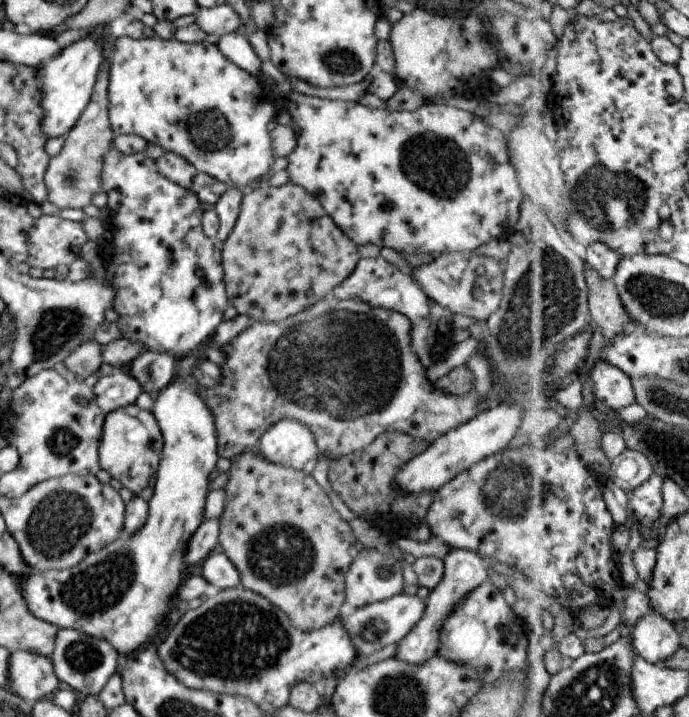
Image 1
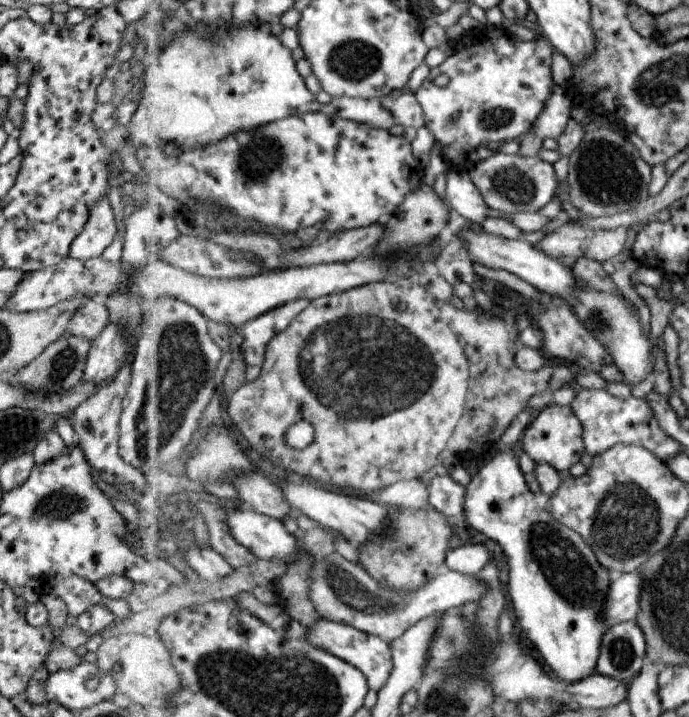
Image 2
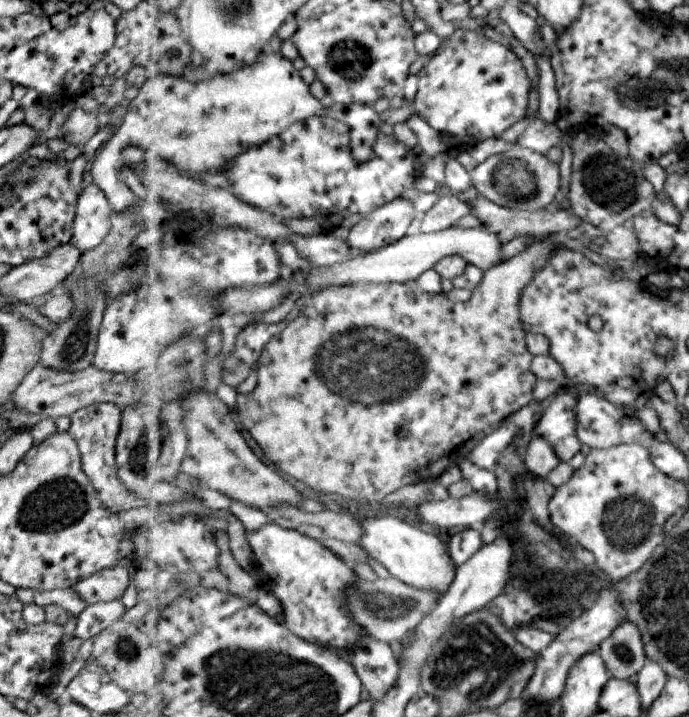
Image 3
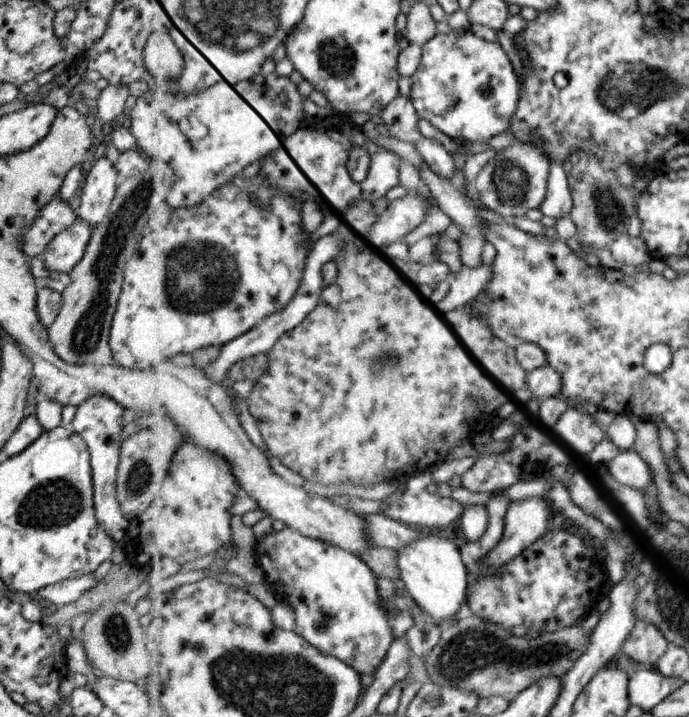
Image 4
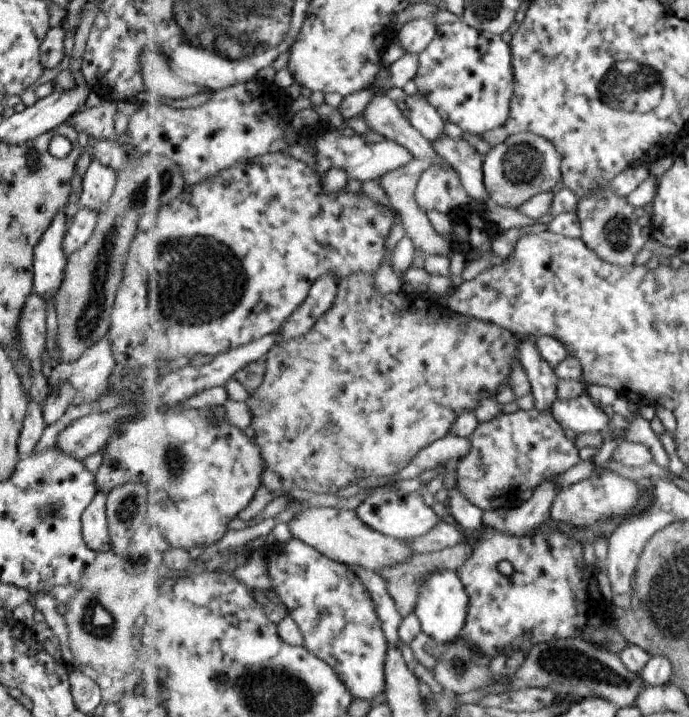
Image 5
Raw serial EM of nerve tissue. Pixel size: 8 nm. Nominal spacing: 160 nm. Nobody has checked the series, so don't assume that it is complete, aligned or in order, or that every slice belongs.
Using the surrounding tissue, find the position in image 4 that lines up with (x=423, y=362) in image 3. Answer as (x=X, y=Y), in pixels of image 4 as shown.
(x=433, y=353)

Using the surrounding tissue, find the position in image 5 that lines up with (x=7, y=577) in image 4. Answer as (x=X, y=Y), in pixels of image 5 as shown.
(x=4, y=579)

